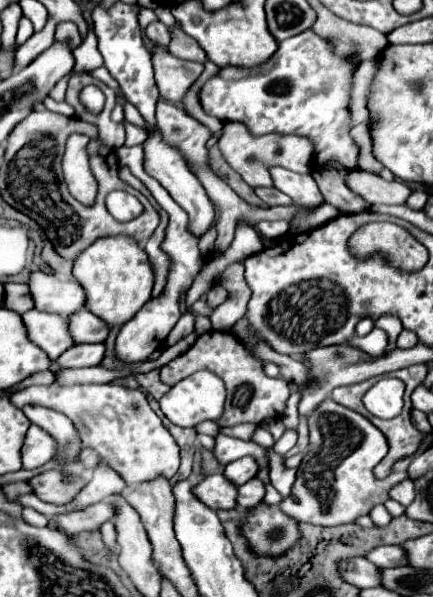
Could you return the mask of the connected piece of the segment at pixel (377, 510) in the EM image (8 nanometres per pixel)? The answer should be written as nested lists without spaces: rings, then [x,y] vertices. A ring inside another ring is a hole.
[[[377,505],[377,507],[373,507],[371,509],[371,513],[369,513],[369,517],[373,519],[373,523],[375,525],[379,525],[379,527],[385,527],[393,517],[389,515],[389,511],[383,507],[383,505]]]

